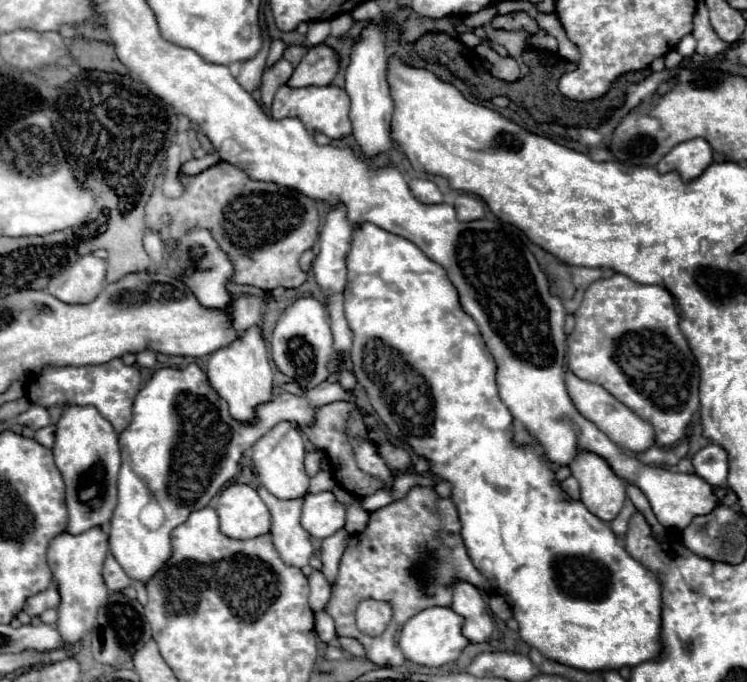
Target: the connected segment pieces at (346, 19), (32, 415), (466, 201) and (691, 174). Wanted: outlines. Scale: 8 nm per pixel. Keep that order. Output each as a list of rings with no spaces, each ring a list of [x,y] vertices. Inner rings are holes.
[[[340,14],[330,20],[330,26],[332,26],[332,36],[344,36],[348,32],[348,28],[352,26],[352,16]]]
[[[32,404],[26,412],[16,416],[16,422],[22,424],[22,426],[30,426],[32,430],[38,430],[38,428],[44,428],[44,426],[50,424],[50,414],[44,406]]]
[[[460,194],[454,200],[454,208],[456,208],[458,220],[472,222],[472,220],[484,218],[484,202],[472,194]]]
[[[694,138],[688,142],[678,144],[676,148],[672,148],[660,162],[658,162],[658,172],[680,172],[682,180],[694,180],[696,176],[700,176],[700,172],[704,172],[704,168],[708,168],[708,164],[712,164],[712,148],[706,140]]]

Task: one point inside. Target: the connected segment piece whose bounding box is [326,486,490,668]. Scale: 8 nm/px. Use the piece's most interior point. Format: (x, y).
(411, 550)

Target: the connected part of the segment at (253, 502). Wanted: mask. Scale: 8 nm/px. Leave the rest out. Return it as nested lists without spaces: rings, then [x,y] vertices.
[[[248,484],[228,486],[218,500],[220,530],[228,538],[248,540],[270,532],[270,512],[260,500],[256,488]]]

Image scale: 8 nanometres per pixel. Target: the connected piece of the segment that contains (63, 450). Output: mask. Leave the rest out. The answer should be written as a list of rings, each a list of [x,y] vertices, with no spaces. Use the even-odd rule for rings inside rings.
[[[68,404],[62,408],[62,416],[56,424],[56,442],[52,450],[56,466],[60,468],[66,482],[66,506],[70,514],[68,532],[76,534],[94,526],[108,524],[116,506],[116,478],[120,472],[120,446],[118,446],[118,432],[114,430],[114,426],[94,406]]]

